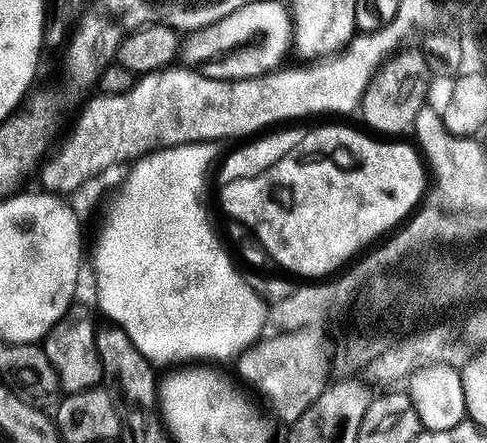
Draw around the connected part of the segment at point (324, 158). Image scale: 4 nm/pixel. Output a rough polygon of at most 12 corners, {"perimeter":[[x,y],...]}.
{"perimeter":[[327,124],[244,143],[219,204],[281,267],[338,273],[416,211],[409,145]]}

